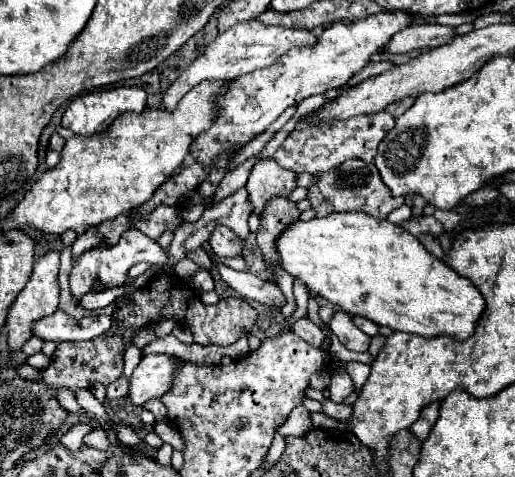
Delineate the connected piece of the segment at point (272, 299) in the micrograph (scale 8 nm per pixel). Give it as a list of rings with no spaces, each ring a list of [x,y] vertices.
[[[216,264],[222,280],[234,288],[242,298],[248,298],[248,300],[258,300],[260,304],[264,306],[270,306],[270,308],[282,308],[286,304],[286,298],[282,294],[282,290],[276,286],[276,282],[266,282],[266,280],[260,280],[258,276],[254,276],[252,272],[238,272],[238,270],[232,270],[224,264]]]

